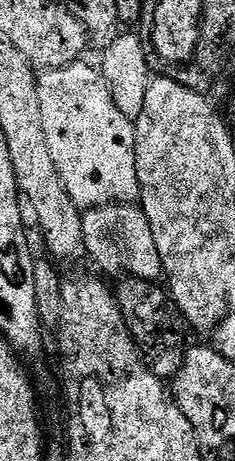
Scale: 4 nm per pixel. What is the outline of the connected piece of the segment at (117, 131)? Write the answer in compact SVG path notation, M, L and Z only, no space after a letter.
M80 60L72 62L70 66L62 66L56 70L44 70L38 75L37 96L41 104L41 128L45 132L45 140L49 144L49 152L53 156L53 164L57 168L57 176L61 180L61 184L65 188L65 192L69 192L69 196L73 200L73 204L79 207L80 211L91 210L94 206L108 206L109 204L117 204L118 202L130 202L132 204L140 201L139 181L137 180L137 160L135 159L135 124L132 119L127 118L117 109L117 104L113 104L113 96L107 87L107 81L104 80L102 73L98 69L95 70L91 66L86 66L86 61Z

